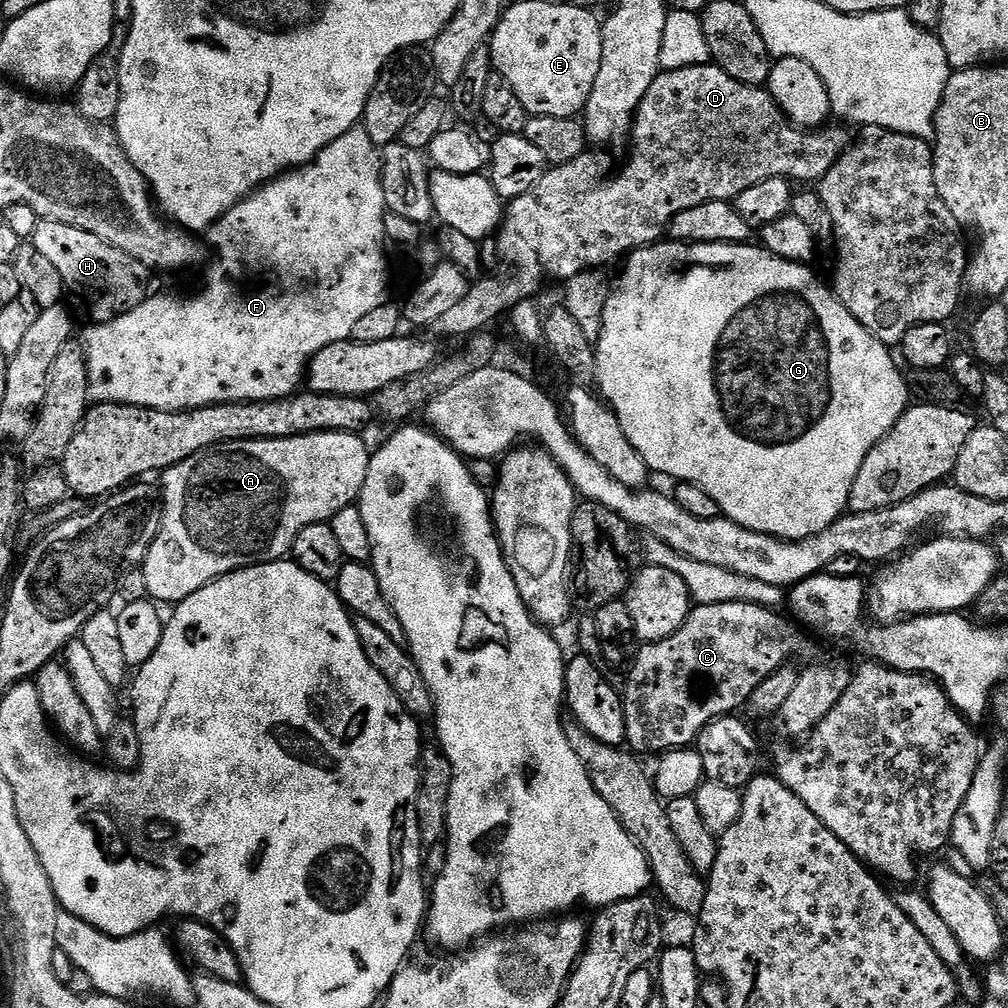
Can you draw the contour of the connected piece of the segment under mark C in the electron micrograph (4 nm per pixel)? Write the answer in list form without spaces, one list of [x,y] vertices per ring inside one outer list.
[[[698,604],[688,613],[680,629],[670,634],[670,638],[644,644],[631,661],[632,669],[626,672],[628,689],[623,698],[627,747],[636,754],[663,754],[672,748],[695,745],[698,734],[707,724],[723,716],[739,713],[739,708],[743,709],[747,705],[754,690],[762,686],[762,682],[766,682],[774,670],[778,670],[785,662],[795,661],[795,656],[806,655],[809,637],[791,619],[783,620],[780,614],[761,604]]]

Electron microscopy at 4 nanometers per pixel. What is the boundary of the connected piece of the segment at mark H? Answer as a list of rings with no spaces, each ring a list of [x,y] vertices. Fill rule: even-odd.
[[[41,218],[30,242],[56,267],[58,274],[62,274],[65,289],[88,303],[89,321],[93,325],[108,323],[134,310],[150,295],[150,270],[145,264],[130,258],[130,254],[118,250],[110,242],[86,230],[78,230],[78,226]]]

